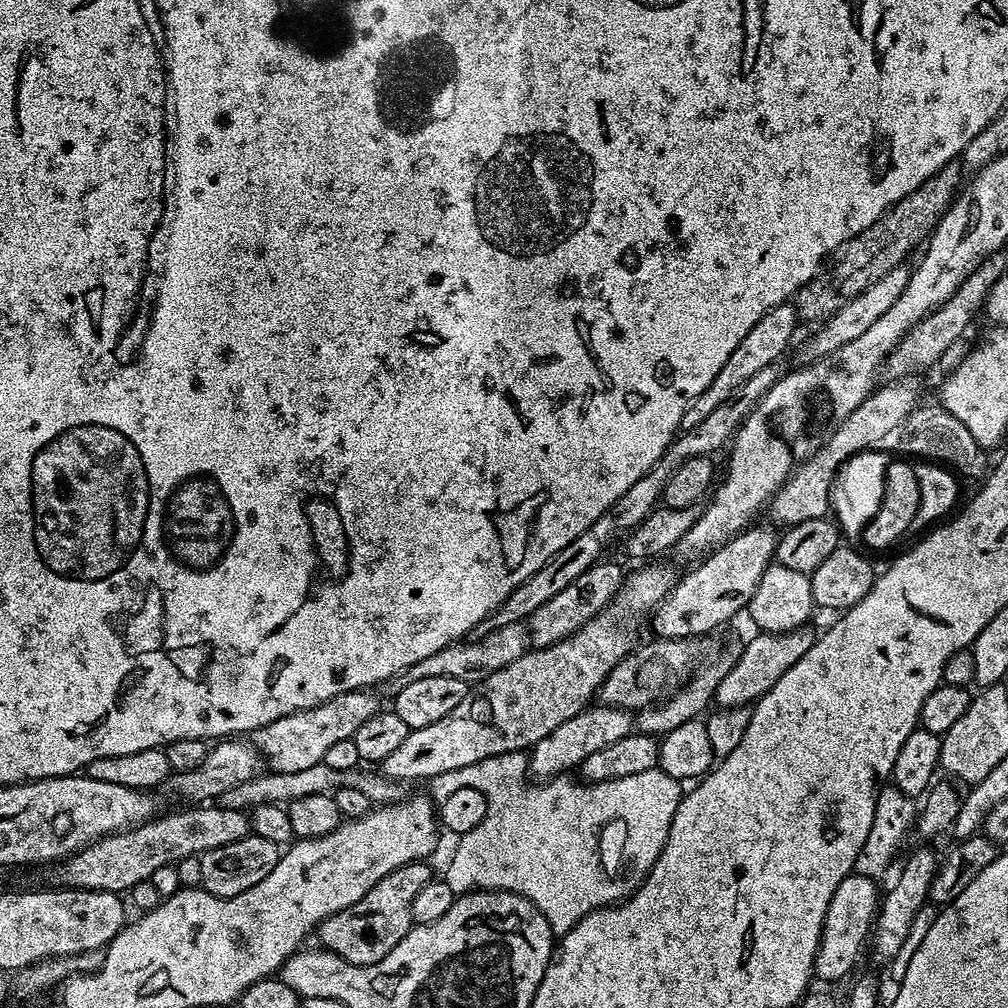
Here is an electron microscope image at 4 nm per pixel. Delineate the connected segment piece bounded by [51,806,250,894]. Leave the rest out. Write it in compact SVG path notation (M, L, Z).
M219 806L181 808L184 808L181 812L170 816L157 815L136 828L114 832L87 844L72 856L65 856L51 869L53 878L62 888L124 894L138 886L138 882L151 880L154 870L162 866L179 865L180 860L188 860L191 856L199 858L205 852L218 850L218 846L230 846L230 842L238 842L250 835L249 817L238 810Z

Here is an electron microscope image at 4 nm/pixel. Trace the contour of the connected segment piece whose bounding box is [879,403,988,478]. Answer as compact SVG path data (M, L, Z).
M920 404L913 408L902 423L882 438L879 449L890 454L916 454L920 456L918 458L949 464L961 477L983 477L988 468L985 449L974 438L968 426L945 410L943 405L933 404Z

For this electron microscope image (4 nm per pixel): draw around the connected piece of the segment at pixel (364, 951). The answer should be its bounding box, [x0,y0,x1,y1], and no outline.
[318,862,434,964]

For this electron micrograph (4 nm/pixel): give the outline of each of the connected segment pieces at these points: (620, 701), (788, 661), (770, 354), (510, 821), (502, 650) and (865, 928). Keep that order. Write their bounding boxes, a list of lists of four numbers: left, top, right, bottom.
[[598,638,702,710],[715,626,818,708],[680,302,798,432],[430,751,682,938],[378,624,529,698],[814,874,882,981]]

